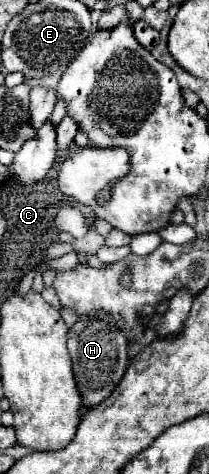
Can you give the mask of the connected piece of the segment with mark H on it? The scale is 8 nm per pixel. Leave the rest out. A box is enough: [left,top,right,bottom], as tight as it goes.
[68,310,128,406]

